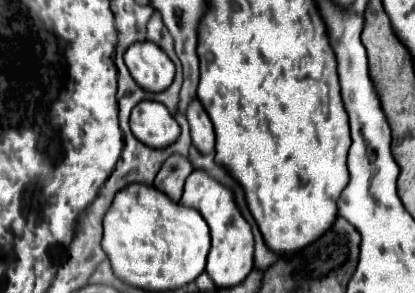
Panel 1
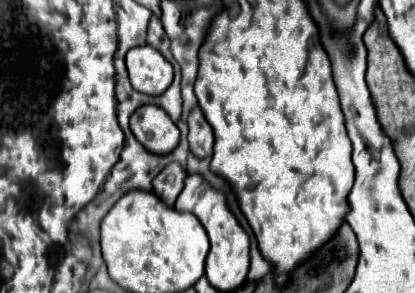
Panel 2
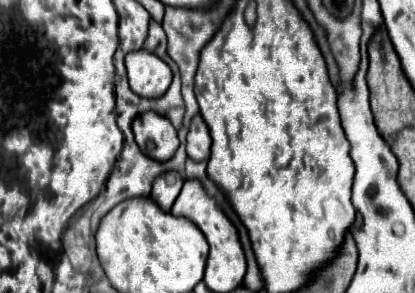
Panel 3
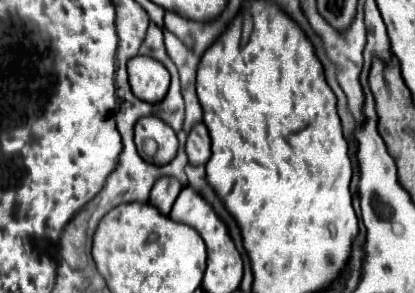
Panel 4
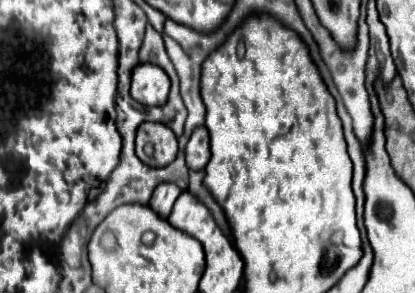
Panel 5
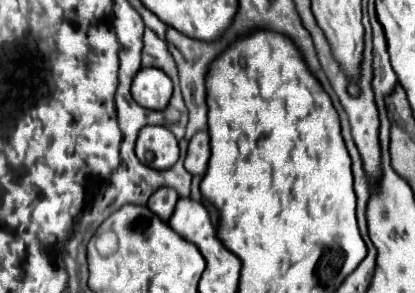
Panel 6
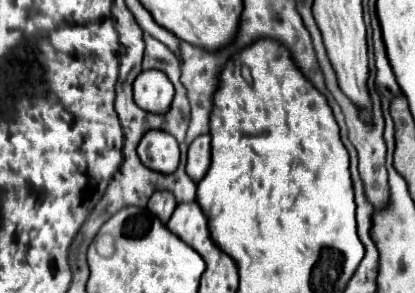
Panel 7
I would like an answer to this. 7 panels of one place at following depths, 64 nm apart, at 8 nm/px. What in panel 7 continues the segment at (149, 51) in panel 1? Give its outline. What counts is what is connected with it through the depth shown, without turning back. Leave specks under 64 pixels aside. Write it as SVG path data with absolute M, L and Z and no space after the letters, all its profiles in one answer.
M144 70L134 80L134 102L152 114L164 114L170 108L174 86L160 70Z

